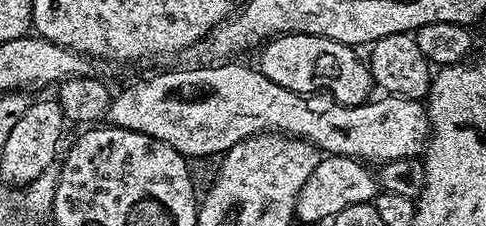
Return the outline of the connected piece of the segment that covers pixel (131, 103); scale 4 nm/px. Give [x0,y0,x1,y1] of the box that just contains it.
[107,63,429,163]

